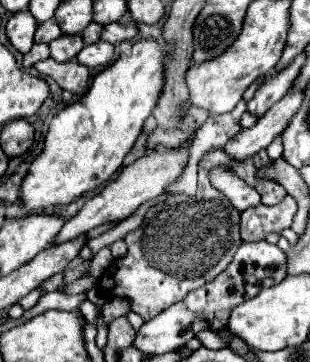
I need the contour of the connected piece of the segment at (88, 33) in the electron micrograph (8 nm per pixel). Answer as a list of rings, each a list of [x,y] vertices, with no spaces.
[[[90,22],[90,24],[84,28],[82,38],[84,38],[84,42],[86,42],[86,44],[92,44],[92,42],[100,40],[100,32],[102,32],[102,26],[100,26],[100,24],[96,24],[96,22]]]

